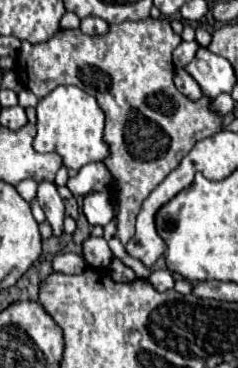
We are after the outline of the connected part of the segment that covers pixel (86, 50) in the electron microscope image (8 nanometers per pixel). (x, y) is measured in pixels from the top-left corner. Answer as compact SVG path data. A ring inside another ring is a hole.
M146 18L140 22L122 22L110 24L108 32L102 36L86 36L80 30L64 30L60 28L50 40L40 44L22 42L20 56L16 60L16 74L20 82L30 88L38 98L44 98L60 84L74 84L84 92L92 94L100 108L106 114L104 142L110 146L110 158L106 158L106 168L114 178L114 186L110 188L112 196L118 202L116 214L116 236L122 244L126 244L134 236L134 222L142 208L142 202L148 194L180 164L180 160L192 150L192 146L222 130L222 116L212 110L212 98L202 96L200 100L190 100L182 92L176 90L172 76L172 50L180 44L180 36L176 36L170 28L168 18Z

